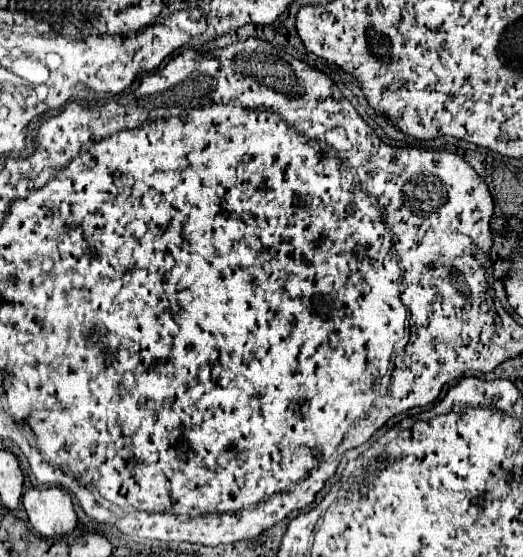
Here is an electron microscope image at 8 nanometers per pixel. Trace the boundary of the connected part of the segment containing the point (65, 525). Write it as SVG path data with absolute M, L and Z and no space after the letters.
M60 487L28 489L22 495L32 529L42 537L58 537L78 531L78 519L72 499Z

